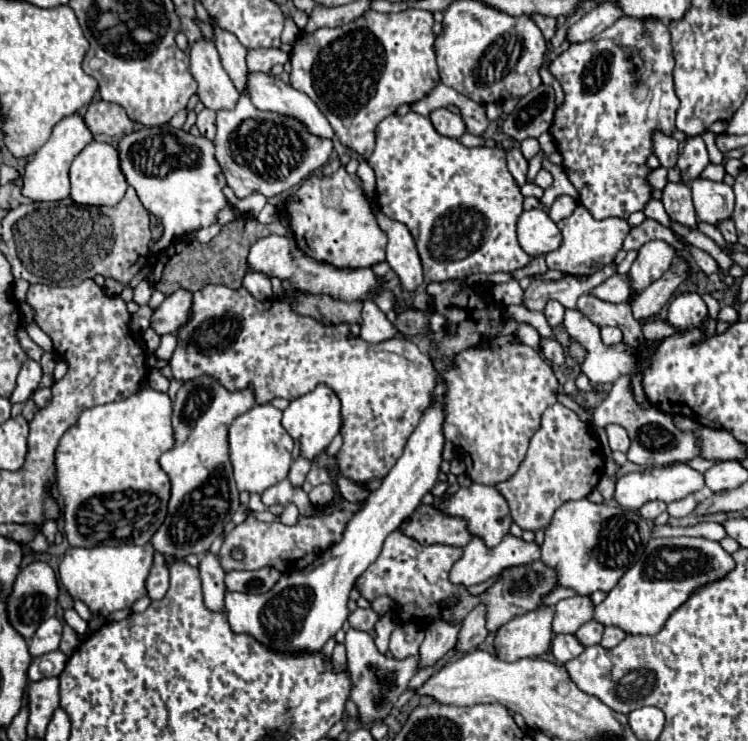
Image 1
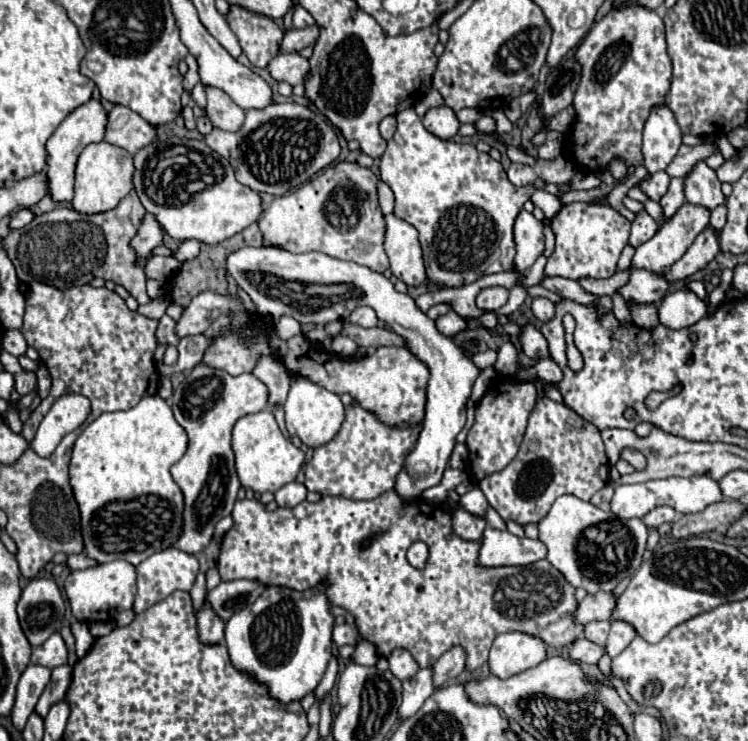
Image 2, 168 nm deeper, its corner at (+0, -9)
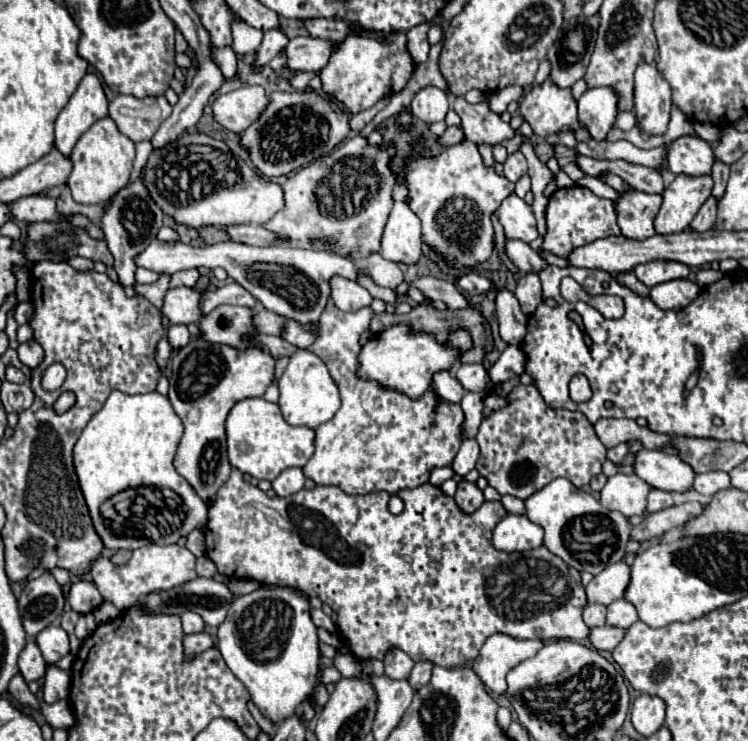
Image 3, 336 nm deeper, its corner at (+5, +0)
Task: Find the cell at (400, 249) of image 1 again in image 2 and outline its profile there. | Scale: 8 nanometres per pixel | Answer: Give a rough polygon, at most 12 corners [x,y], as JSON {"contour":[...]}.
{"contour":[[385,215],[391,273],[421,287],[425,265],[417,229]]}

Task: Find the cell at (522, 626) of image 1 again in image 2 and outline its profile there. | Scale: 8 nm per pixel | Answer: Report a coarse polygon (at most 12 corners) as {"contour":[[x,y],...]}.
{"contour":[[509,631],[493,641],[489,669],[499,679],[539,665],[547,645]]}

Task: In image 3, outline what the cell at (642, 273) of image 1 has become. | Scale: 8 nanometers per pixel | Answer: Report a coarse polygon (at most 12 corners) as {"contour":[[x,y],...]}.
{"contour":[[678,174],[664,188],[656,232],[686,230],[710,194],[710,176]]}

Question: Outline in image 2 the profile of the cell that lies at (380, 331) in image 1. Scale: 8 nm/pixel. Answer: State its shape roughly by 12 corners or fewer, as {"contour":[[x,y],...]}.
{"contour":[[357,307],[349,321],[375,327],[377,315],[371,307]]}

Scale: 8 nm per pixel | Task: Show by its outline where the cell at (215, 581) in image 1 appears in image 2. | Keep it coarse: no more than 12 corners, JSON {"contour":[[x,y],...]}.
{"contour":[[207,607],[197,613],[203,643],[221,643],[225,621]]}

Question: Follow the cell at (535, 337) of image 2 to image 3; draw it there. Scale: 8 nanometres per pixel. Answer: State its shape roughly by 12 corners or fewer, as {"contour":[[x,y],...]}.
{"contour":[[496,290],[496,314],[502,340],[518,346],[526,334],[528,316],[516,296]]}

